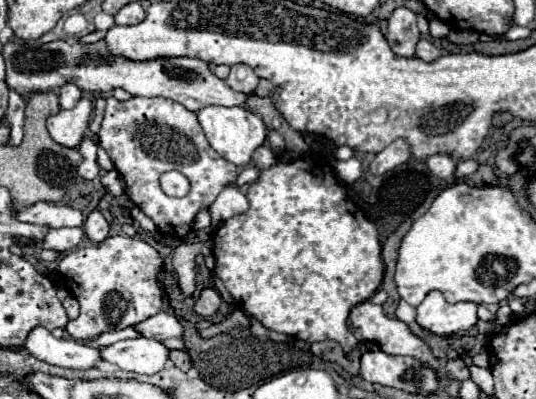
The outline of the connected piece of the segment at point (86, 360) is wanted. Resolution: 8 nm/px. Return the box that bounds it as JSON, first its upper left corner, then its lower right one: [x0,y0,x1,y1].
[25,328,101,368]

